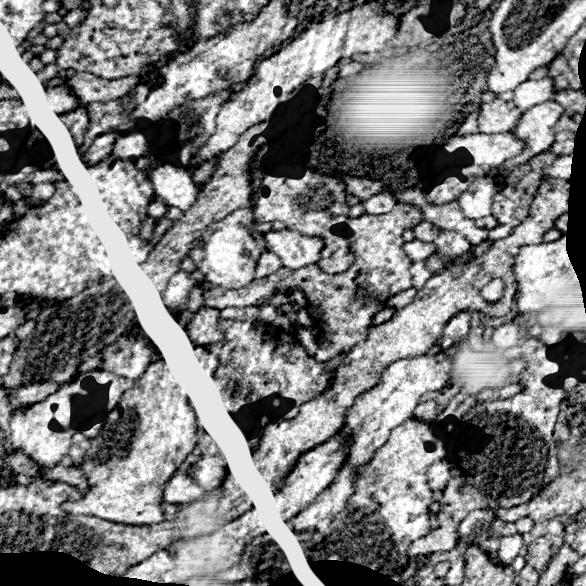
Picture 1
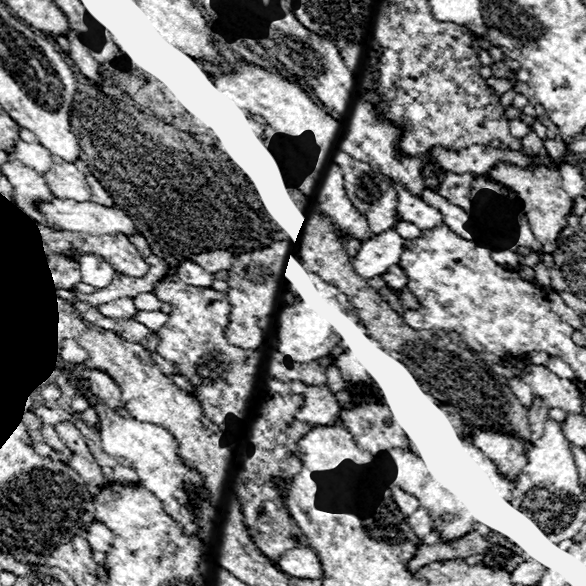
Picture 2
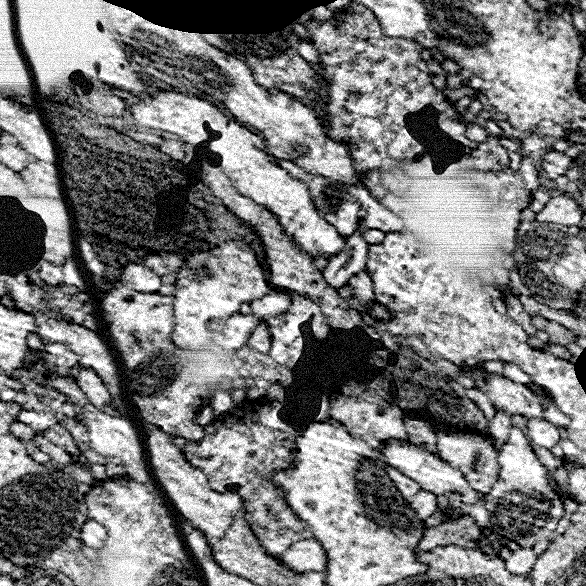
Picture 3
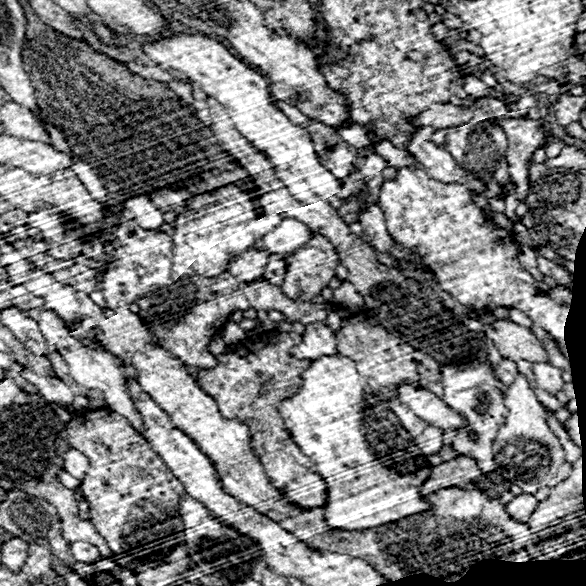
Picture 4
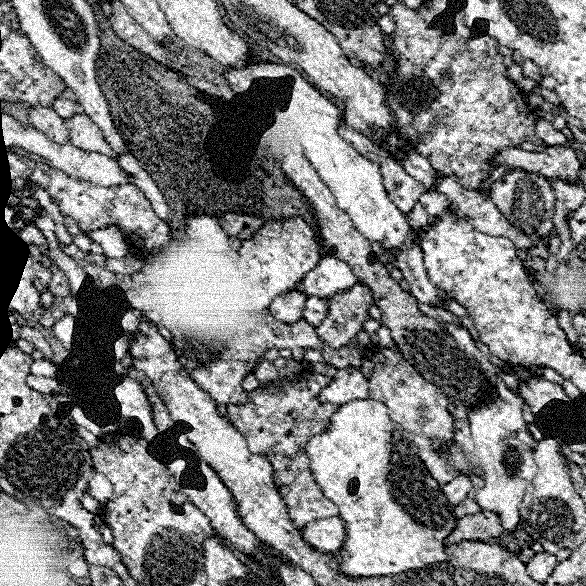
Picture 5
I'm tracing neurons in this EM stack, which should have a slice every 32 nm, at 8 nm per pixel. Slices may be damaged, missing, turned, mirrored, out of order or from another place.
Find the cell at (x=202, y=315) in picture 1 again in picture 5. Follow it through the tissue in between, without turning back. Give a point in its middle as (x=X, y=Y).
(x=348, y=385)

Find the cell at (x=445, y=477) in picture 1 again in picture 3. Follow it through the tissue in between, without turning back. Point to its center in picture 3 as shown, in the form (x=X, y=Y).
(x=93, y=535)

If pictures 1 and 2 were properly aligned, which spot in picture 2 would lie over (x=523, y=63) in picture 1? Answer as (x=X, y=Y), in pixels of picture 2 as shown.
(x=41, y=124)

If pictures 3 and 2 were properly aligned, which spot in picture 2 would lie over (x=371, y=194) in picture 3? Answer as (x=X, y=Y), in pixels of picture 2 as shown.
(x=407, y=186)

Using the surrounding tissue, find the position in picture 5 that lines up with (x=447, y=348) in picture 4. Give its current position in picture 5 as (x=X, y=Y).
(x=480, y=401)

